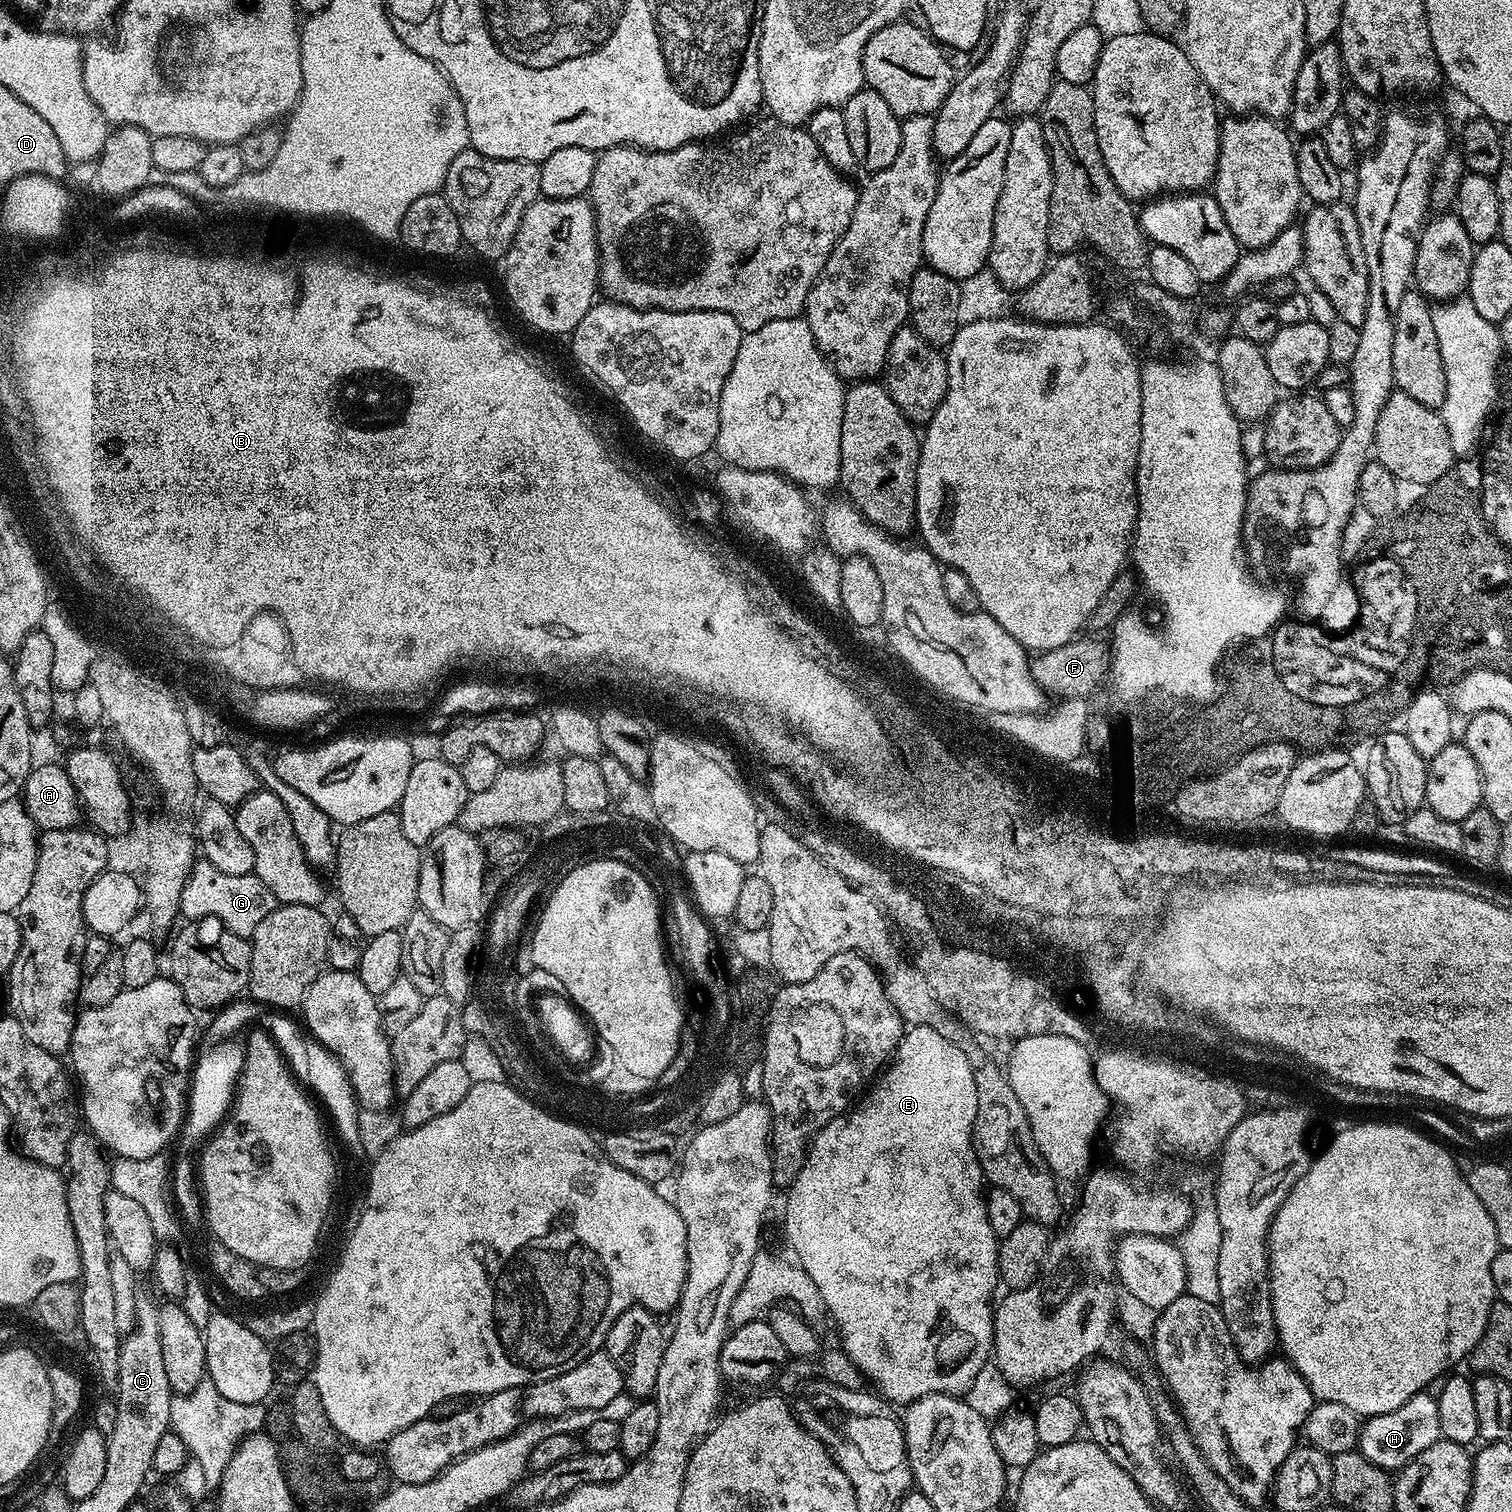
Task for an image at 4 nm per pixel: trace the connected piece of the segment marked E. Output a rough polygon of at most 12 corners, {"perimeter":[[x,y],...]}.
{"perimeter":[[909,1027],[786,1192],[889,1405],[993,1355],[966,1054]]}

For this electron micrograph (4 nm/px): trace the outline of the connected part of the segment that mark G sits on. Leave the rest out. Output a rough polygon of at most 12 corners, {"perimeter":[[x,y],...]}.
{"perimeter":[[200,858],[180,916],[251,938],[277,904],[255,874]]}

